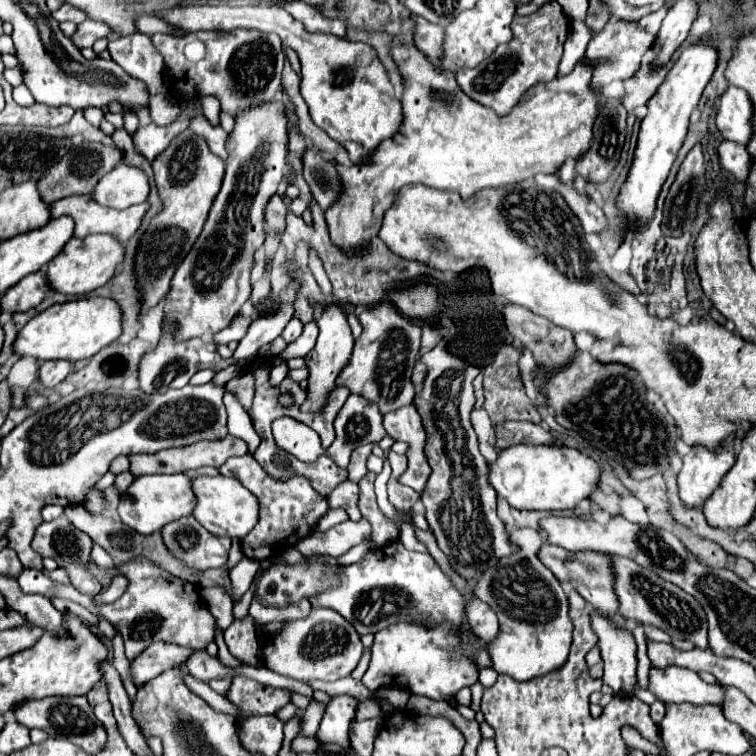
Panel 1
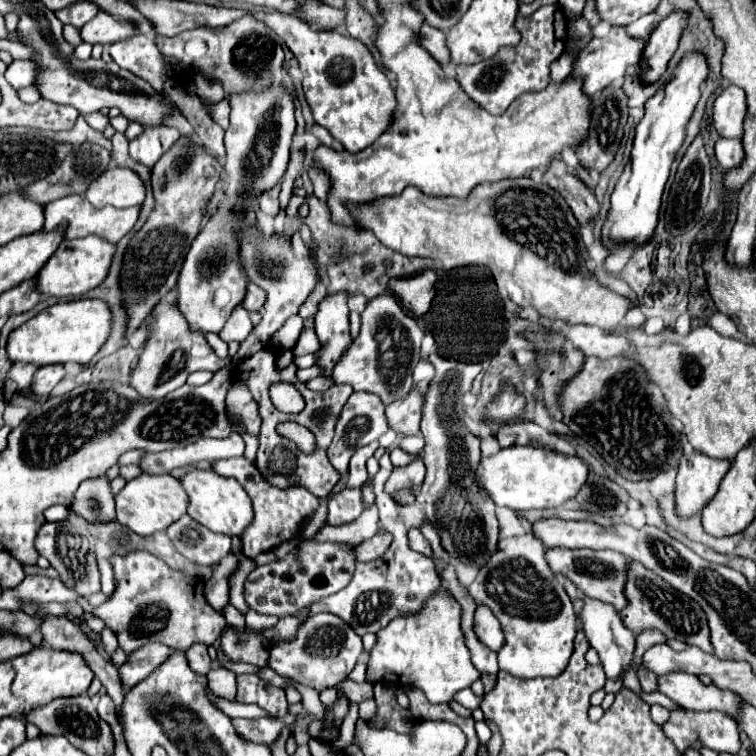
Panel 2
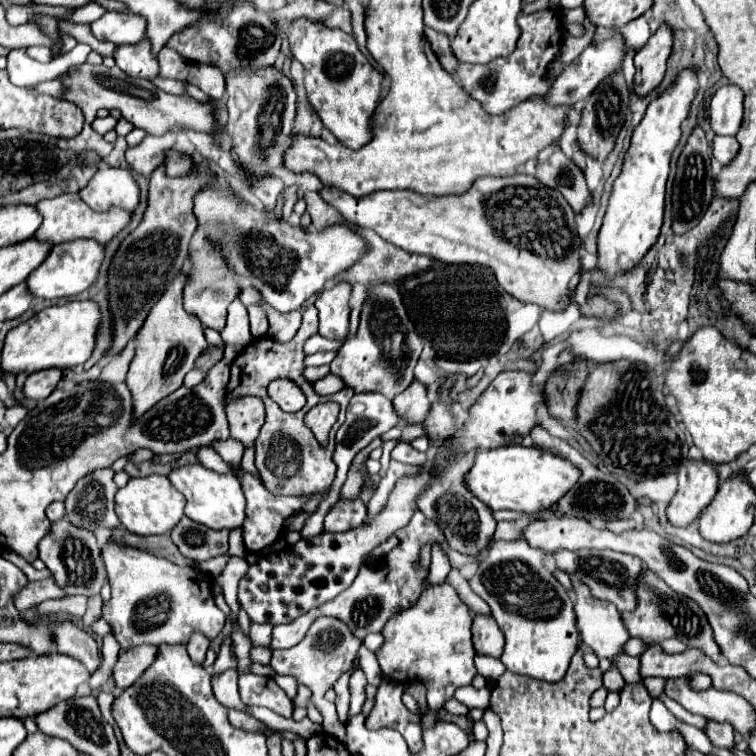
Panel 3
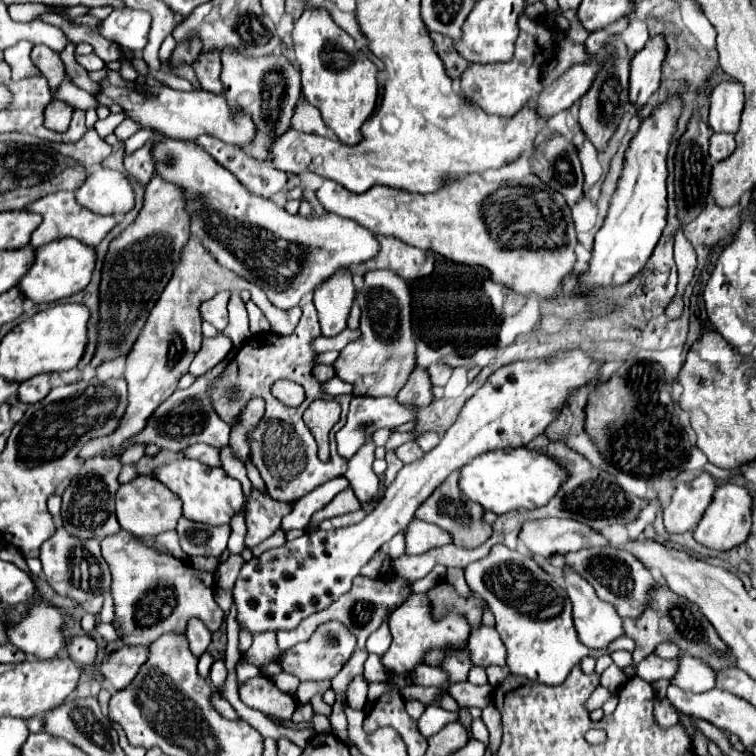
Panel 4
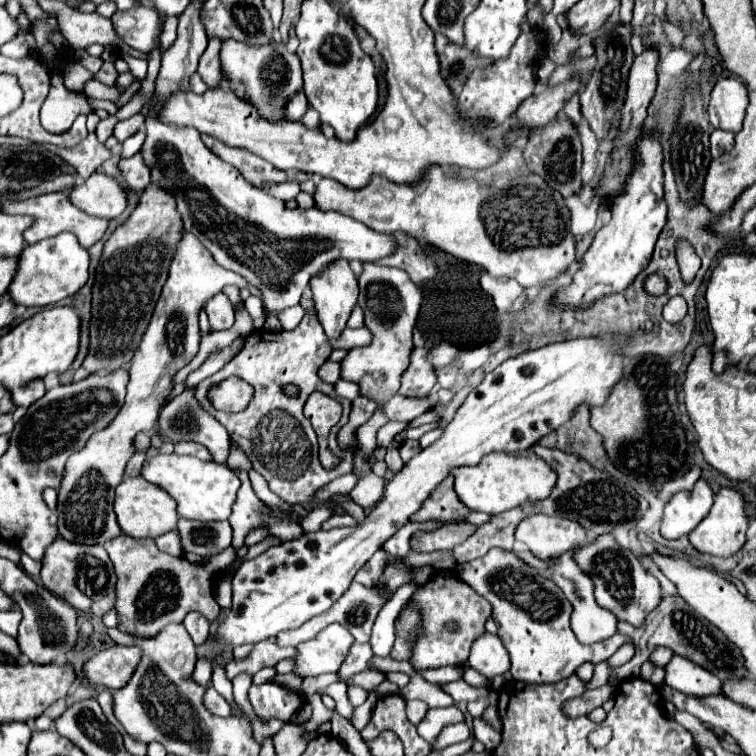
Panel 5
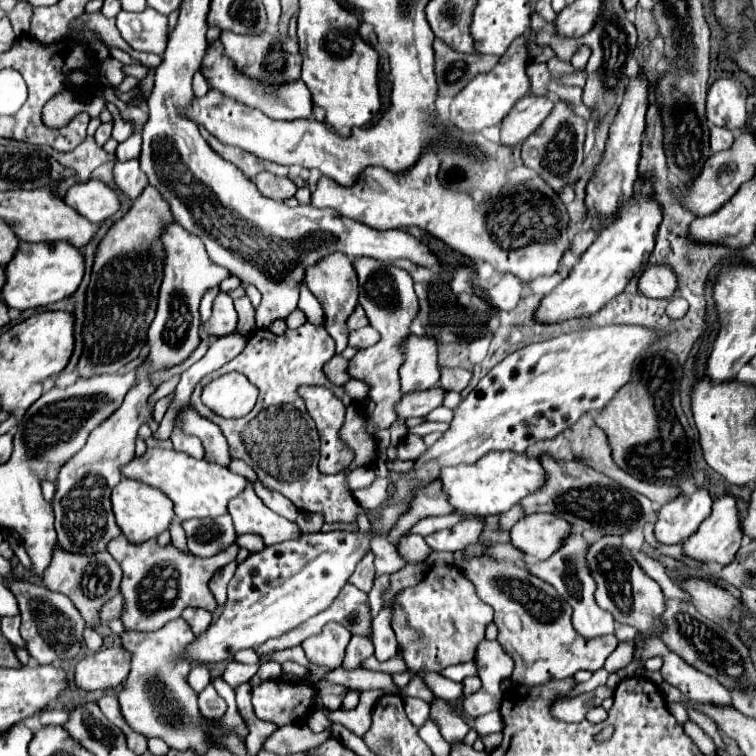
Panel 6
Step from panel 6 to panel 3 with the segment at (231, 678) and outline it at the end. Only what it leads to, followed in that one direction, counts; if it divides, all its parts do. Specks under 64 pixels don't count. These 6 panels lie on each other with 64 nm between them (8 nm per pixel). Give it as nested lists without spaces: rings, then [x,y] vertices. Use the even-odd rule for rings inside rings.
[[[252,624],[250,626],[250,640],[252,640],[252,646],[258,648],[270,648],[270,642],[272,642],[272,626],[270,624]]]

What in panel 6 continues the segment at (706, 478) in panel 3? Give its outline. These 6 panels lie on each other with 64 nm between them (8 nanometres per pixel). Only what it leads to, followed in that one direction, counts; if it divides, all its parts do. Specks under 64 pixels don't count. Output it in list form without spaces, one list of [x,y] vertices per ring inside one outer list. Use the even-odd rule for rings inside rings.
[[[700,488],[690,496],[682,494],[660,508],[654,536],[660,544],[680,544],[698,530],[710,512],[712,498],[706,490]]]

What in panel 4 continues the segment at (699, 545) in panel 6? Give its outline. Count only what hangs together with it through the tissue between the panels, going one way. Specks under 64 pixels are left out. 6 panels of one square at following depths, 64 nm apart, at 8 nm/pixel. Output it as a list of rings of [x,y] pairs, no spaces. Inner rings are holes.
[[[722,484],[714,492],[714,500],[712,500],[710,508],[706,508],[706,514],[702,516],[698,528],[694,530],[694,540],[716,552],[726,552],[726,550],[740,546],[742,542],[746,542],[746,538],[750,534],[750,526],[752,526],[750,508],[752,508],[752,498],[744,486]]]

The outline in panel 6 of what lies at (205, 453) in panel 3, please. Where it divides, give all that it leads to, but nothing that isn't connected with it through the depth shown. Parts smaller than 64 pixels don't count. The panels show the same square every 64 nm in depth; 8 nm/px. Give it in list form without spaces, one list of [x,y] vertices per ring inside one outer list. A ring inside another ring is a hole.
[[[178,424],[178,426],[174,428],[170,440],[174,442],[174,448],[176,448],[176,450],[182,450],[182,452],[186,452],[188,456],[198,458],[198,460],[204,458],[204,446],[202,446],[202,442],[198,440],[198,436],[186,434],[186,432],[182,430],[182,424]]]

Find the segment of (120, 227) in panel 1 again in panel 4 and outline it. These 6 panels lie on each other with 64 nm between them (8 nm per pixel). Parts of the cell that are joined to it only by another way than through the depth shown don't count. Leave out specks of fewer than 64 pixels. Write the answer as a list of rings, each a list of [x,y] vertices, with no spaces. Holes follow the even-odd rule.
[[[54,192],[48,194],[44,198],[34,200],[34,204],[26,206],[28,212],[36,212],[42,216],[42,224],[36,228],[36,232],[32,232],[30,244],[32,246],[42,246],[50,240],[62,238],[62,236],[72,236],[78,238],[82,244],[90,244],[90,246],[98,246],[102,242],[102,238],[116,226],[118,218],[116,216],[98,216],[86,208],[82,208],[80,204],[76,204],[74,200],[74,192]]]

